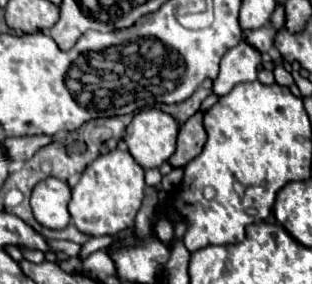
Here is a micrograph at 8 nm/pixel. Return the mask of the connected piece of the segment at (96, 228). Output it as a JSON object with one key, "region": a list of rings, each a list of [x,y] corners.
{"region":[[[113,149],[99,155],[93,163],[87,165],[79,183],[73,187],[73,197],[69,201],[69,213],[73,225],[91,235],[117,235],[125,225],[133,225],[137,209],[141,207],[145,195],[145,177],[143,167],[133,159],[129,151]]]}

